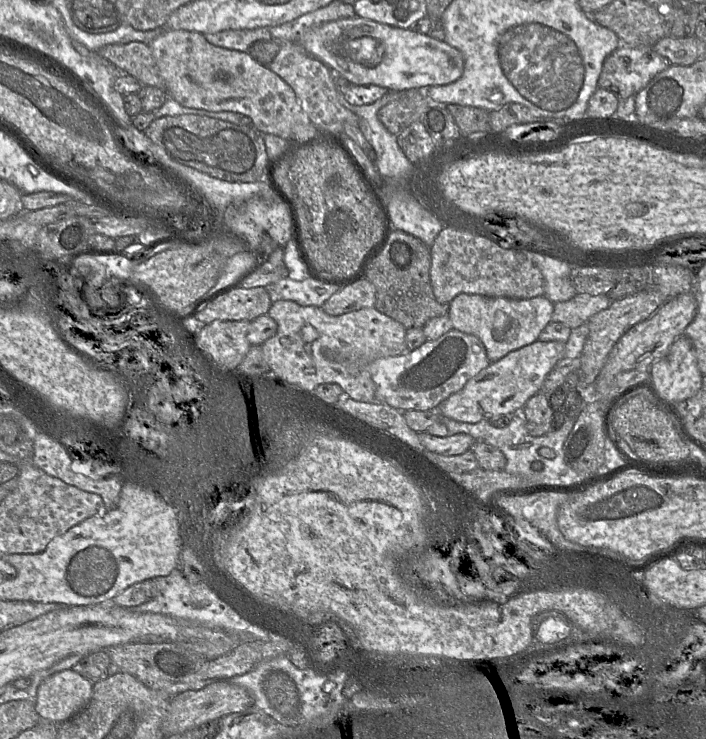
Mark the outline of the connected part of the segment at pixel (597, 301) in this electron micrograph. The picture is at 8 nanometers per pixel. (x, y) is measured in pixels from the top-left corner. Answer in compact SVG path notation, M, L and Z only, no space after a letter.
M576 294L573 298L554 303L553 322L561 322L571 329L587 323L598 312L609 307L611 299L608 294Z

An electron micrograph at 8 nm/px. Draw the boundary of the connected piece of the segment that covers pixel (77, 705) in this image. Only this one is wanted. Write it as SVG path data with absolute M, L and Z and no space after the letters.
M72 669L57 672L38 687L35 706L42 721L64 723L89 703L94 683Z

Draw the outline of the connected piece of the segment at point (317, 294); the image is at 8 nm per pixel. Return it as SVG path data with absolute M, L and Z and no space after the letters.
M310 277L302 281L284 278L265 286L265 289L272 303L286 300L301 306L322 307L341 287L326 284Z

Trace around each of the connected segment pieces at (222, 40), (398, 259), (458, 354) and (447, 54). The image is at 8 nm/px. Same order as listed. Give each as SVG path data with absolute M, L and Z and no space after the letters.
M268 27L224 30L204 36L214 46L241 52L248 52L250 46L257 41L268 41L272 39Z
M393 230L385 246L372 258L364 273L364 277L375 287L374 307L406 329L423 327L430 319L447 314L449 304L440 304L434 297L430 267L430 247L406 232Z
M451 329L438 339L426 341L411 352L371 360L368 363L371 378L370 400L385 403L400 412L435 409L490 363L479 338Z
M357 15L327 22L309 31L300 44L336 75L355 85L377 85L388 91L447 85L458 80L464 72L462 53L445 41Z

